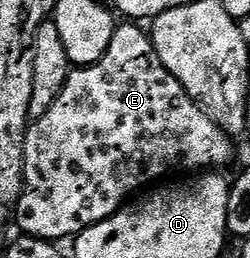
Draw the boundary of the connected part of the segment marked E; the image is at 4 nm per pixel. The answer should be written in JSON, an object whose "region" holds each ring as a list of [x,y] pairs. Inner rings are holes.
{"region":[[[115,25],[112,44],[108,44],[108,52],[104,52],[104,56],[100,56],[100,60],[96,60],[96,64],[71,69],[68,80],[64,84],[56,104],[52,104],[52,108],[48,108],[48,112],[44,112],[44,116],[31,121],[30,130],[26,133],[26,143],[24,144],[24,176],[26,177],[26,186],[22,190],[22,197],[16,203],[18,226],[22,229],[19,231],[23,235],[47,240],[59,240],[58,238],[73,239],[80,232],[92,228],[92,224],[108,220],[108,216],[112,216],[118,210],[121,210],[123,206],[127,205],[128,200],[133,199],[139,192],[145,191],[147,188],[166,180],[161,180],[161,178],[168,177],[173,170],[210,172],[215,168],[226,168],[222,166],[228,165],[233,160],[234,146],[230,143],[233,142],[231,135],[223,132],[210,119],[206,111],[192,100],[192,96],[188,96],[188,92],[180,84],[180,80],[176,80],[176,76],[172,76],[172,72],[168,72],[168,68],[162,66],[162,61],[156,52],[151,35],[147,31],[145,34],[138,26],[141,25]]]}

